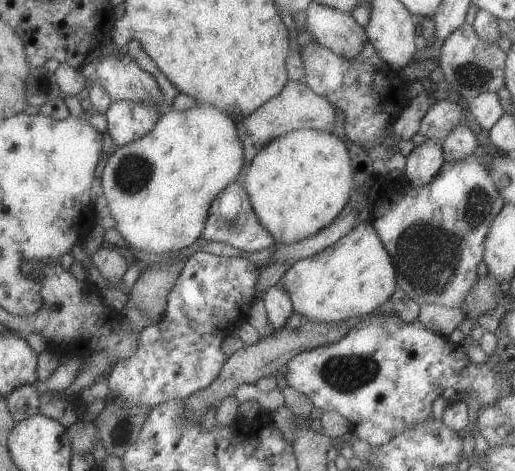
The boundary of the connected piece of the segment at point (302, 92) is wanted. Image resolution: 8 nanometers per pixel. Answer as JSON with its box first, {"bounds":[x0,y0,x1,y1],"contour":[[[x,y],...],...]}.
{"bounds":[237,79,343,173],"contour":[[[290,79],[282,89],[282,92],[278,93],[278,96],[274,96],[272,100],[262,104],[250,116],[237,121],[238,136],[240,137],[240,142],[242,142],[242,148],[244,148],[243,173],[247,171],[250,162],[254,160],[258,152],[266,144],[270,144],[271,140],[276,140],[279,136],[284,136],[287,132],[298,129],[341,132],[342,120],[343,118],[338,109],[332,106],[324,96],[318,96],[305,82]]]}

